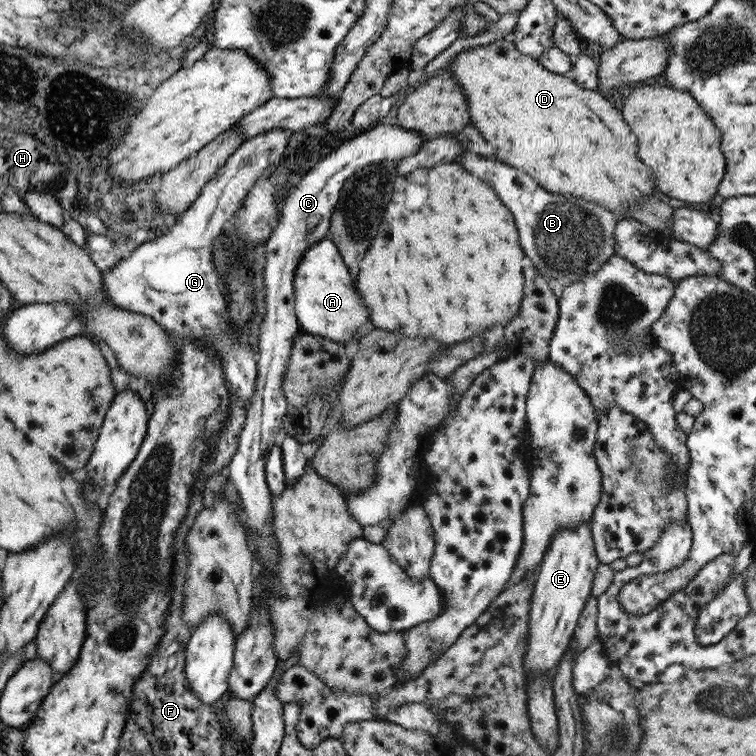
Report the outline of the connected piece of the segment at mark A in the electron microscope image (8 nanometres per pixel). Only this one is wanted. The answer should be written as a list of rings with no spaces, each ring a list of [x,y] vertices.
[[[331,239],[315,242],[301,255],[293,273],[293,302],[298,328],[304,333],[325,337],[342,345],[365,336],[361,330],[369,321],[367,306]]]

